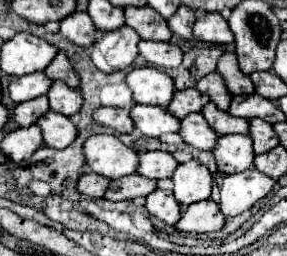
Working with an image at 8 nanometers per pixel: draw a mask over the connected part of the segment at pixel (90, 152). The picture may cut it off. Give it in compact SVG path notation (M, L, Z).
M91 135L85 141L85 159L93 173L107 175L109 179L131 175L139 167L139 153L115 135Z

